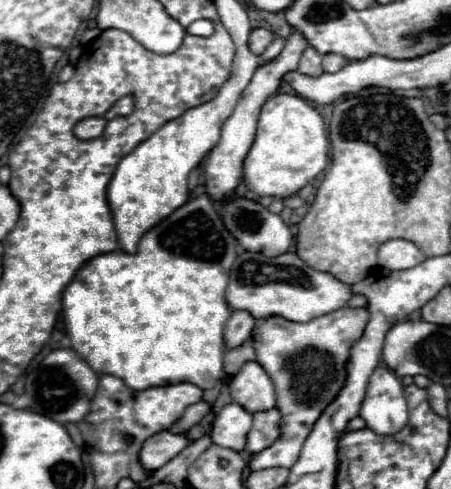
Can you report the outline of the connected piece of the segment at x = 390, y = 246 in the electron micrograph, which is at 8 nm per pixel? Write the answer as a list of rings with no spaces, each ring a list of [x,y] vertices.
[[[393,239],[393,241],[385,241],[379,247],[377,253],[377,263],[385,269],[409,269],[419,265],[421,261],[425,261],[427,257],[421,253],[421,249],[417,245],[413,245],[407,239]]]

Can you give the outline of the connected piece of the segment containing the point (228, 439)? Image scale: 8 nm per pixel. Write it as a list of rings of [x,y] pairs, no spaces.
[[[237,403],[225,405],[219,411],[211,429],[213,443],[233,451],[243,451],[247,443],[247,433],[251,429],[251,421],[253,421],[253,415],[245,411],[241,405]]]

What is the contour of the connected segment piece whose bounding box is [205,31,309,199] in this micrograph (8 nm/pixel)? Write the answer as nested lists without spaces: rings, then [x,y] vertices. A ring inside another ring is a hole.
[[[293,31],[287,39],[285,39],[285,47],[283,51],[273,59],[269,61],[267,65],[261,65],[251,83],[245,87],[235,111],[231,113],[231,117],[223,123],[221,127],[221,139],[219,143],[211,149],[207,161],[205,161],[205,187],[209,191],[209,195],[213,199],[223,199],[223,197],[229,197],[235,187],[239,185],[241,181],[241,173],[243,173],[243,159],[247,157],[251,145],[253,145],[253,137],[255,137],[255,127],[257,127],[257,117],[259,117],[259,111],[261,111],[261,105],[281,87],[283,83],[283,77],[291,71],[297,69],[297,63],[303,55],[303,51],[309,47],[309,43],[305,41],[305,37],[297,31]]]

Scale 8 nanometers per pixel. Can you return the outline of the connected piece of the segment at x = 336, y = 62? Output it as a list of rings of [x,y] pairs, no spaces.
[[[335,53],[323,55],[323,71],[327,71],[327,73],[335,73],[335,71],[343,69],[345,65],[347,65],[347,59],[341,55],[335,55]]]

